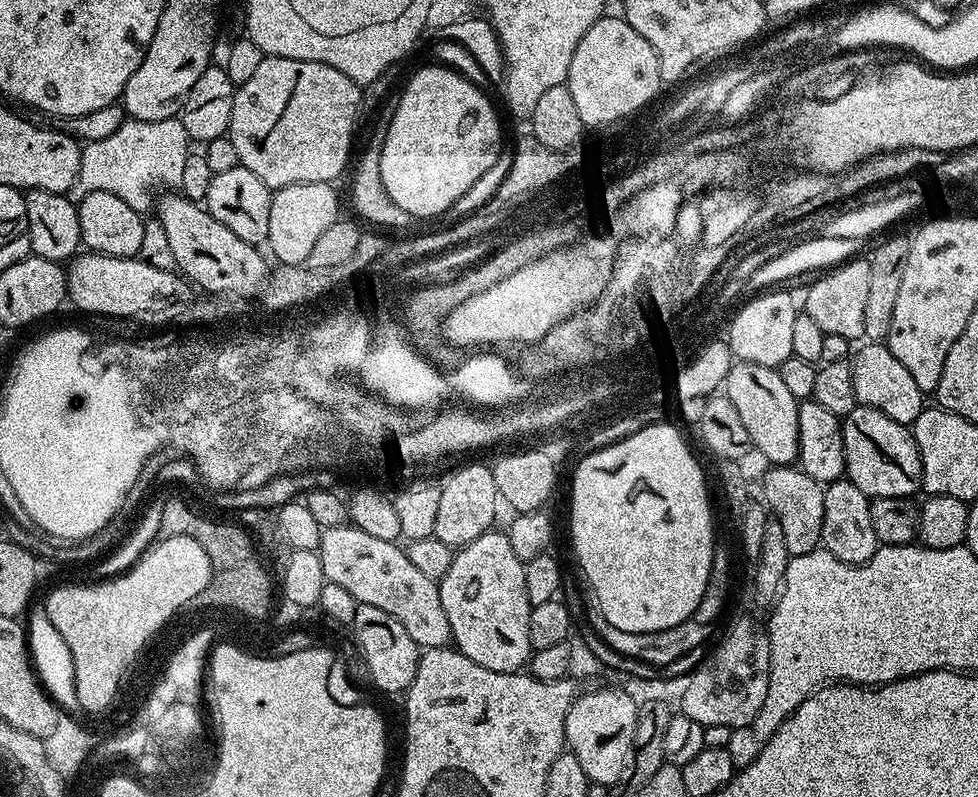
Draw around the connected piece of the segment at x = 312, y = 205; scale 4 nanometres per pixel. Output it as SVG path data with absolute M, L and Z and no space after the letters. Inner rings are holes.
M295 184L273 191L266 244L272 247L281 265L303 265L310 250L314 250L314 242L341 215L340 200L334 189L332 184Z

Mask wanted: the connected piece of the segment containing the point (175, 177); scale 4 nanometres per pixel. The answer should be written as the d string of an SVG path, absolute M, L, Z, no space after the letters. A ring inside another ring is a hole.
M128 118L121 128L108 138L90 141L83 145L78 178L70 193L71 199L79 202L82 198L86 198L86 194L94 194L94 190L106 190L106 194L118 194L122 202L134 206L134 210L138 210L141 214L147 213L147 208L152 204L152 195L159 188L166 188L162 190L179 189L182 182L182 169L186 166L186 158L190 154L188 147L190 147L190 141L186 134L186 126L182 126L178 118L158 122L142 122Z

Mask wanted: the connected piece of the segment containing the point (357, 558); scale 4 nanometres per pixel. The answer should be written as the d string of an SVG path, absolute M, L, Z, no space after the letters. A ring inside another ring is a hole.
M347 522L323 529L318 551L325 581L338 583L343 589L348 590L357 604L378 606L378 610L386 610L386 614L398 618L398 622L406 626L406 634L410 634L410 638L414 638L414 642L419 644L421 649L443 648L451 641L452 631L450 622L446 622L446 610L442 610L439 583L422 574L422 571L410 562L405 549L399 543L373 538L371 534L366 534L366 530Z

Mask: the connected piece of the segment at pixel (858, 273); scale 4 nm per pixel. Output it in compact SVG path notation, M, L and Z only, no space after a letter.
M853 258L847 263L827 269L808 288L802 300L803 315L814 318L815 324L824 331L825 336L842 334L849 342L856 342L864 334L866 297L870 286L870 266L867 259Z

